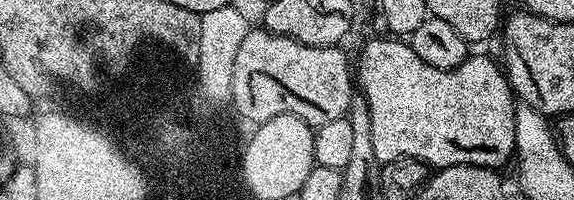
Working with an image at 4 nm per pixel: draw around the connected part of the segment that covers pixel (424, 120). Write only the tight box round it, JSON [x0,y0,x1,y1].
[357,36,517,171]

